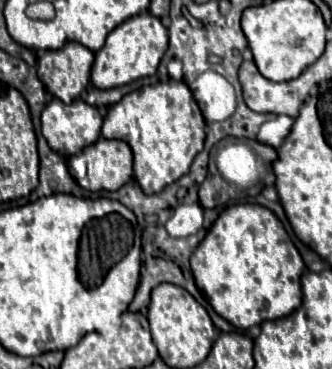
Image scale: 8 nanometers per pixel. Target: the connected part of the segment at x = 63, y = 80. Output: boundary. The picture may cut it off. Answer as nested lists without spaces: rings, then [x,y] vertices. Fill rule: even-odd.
[[[66,42],[58,50],[46,50],[38,58],[38,78],[56,98],[72,102],[90,84],[94,52],[78,42]]]

